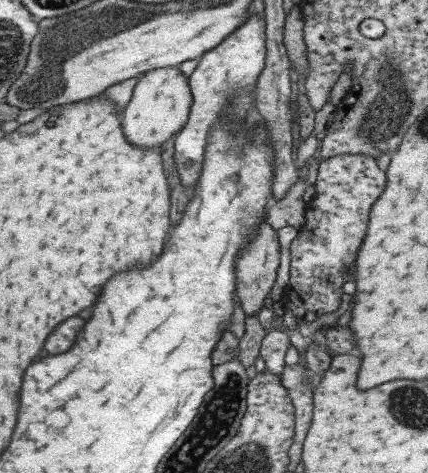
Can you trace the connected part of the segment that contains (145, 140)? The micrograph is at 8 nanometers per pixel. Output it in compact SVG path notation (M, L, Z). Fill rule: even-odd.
M178 66L158 68L155 72L147 72L137 77L137 84L132 90L132 97L129 100L122 114L122 127L125 138L139 148L160 148L166 140L177 136L187 120L189 120L190 107L192 104L192 92L189 88L188 77L181 73Z

